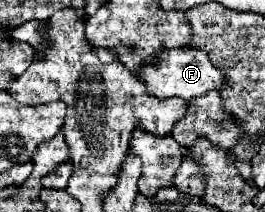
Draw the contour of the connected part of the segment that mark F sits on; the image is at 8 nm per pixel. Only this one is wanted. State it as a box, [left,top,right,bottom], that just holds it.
[137,47,227,101]

